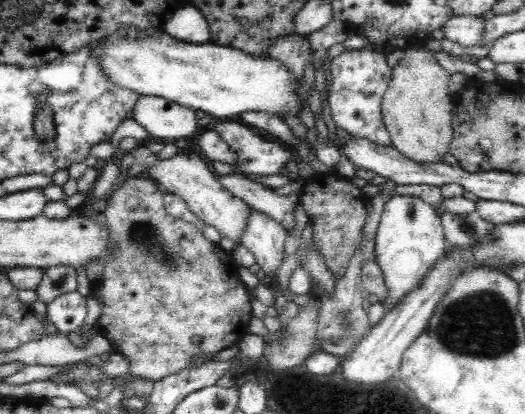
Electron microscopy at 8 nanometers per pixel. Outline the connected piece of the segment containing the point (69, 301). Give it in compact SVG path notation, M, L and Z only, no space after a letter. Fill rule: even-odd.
M77 290L57 296L47 308L51 323L59 333L65 334L77 332L83 325L87 312L86 297L81 296Z

